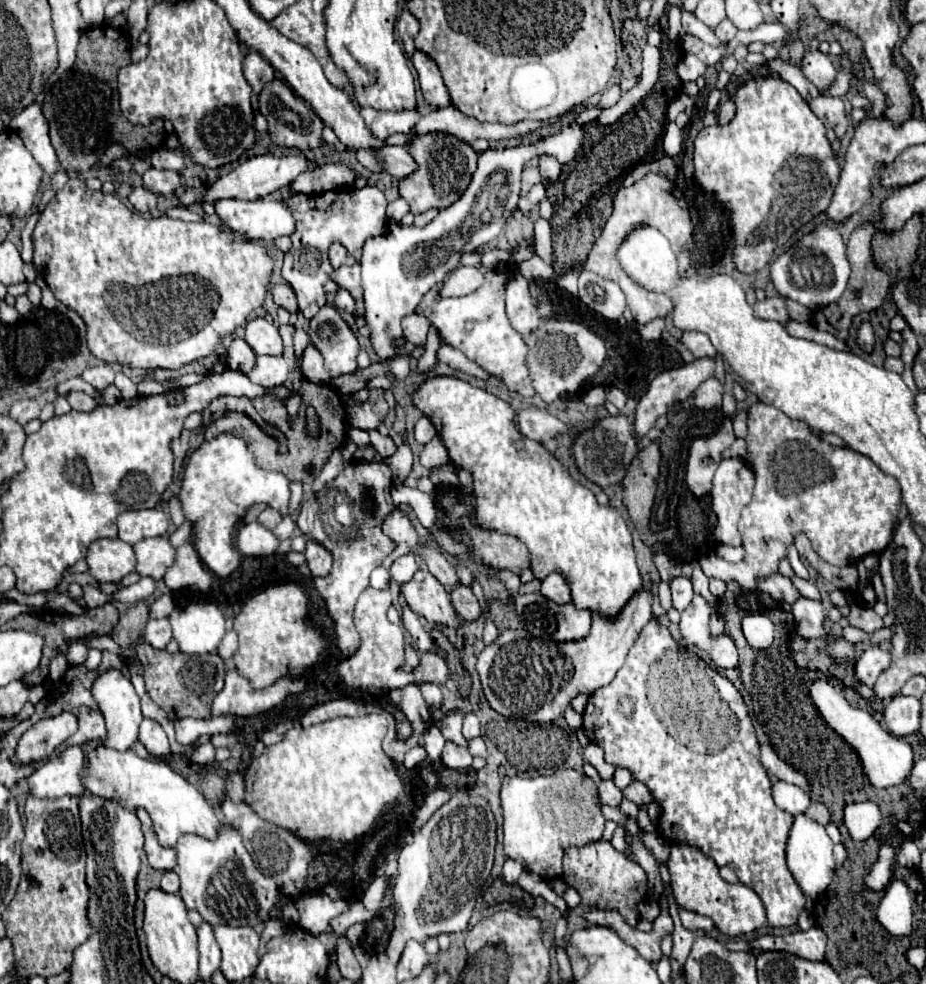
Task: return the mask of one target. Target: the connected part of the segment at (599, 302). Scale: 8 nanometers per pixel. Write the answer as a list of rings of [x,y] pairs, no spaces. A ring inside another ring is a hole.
[[[592,271],[580,273],[580,301],[608,321],[618,321],[626,309],[626,295],[614,281],[606,281]]]

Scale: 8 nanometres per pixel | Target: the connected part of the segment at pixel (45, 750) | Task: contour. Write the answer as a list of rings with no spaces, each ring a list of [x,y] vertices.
[[[60,713],[56,717],[42,719],[22,735],[12,761],[16,765],[28,765],[40,761],[48,757],[70,735],[74,735],[76,729],[78,719],[74,719],[74,715],[70,713]]]

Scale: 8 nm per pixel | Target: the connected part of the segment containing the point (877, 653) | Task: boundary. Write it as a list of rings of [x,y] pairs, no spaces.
[[[872,645],[868,647],[856,661],[854,671],[856,671],[856,679],[868,687],[872,687],[878,679],[878,675],[882,671],[886,671],[886,667],[890,667],[890,649],[880,647],[880,645]]]

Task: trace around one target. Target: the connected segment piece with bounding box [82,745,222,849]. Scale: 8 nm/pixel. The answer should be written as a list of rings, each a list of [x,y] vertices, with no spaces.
[[[84,745],[84,749],[88,755],[82,777],[84,787],[102,799],[114,799],[116,803],[122,803],[122,807],[128,811],[136,811],[138,807],[146,809],[154,821],[154,831],[162,847],[176,847],[178,837],[186,833],[216,839],[218,831],[222,831],[222,821],[218,819],[214,807],[194,785],[174,773],[164,761],[140,759],[132,749],[124,753],[106,749],[102,745]]]

